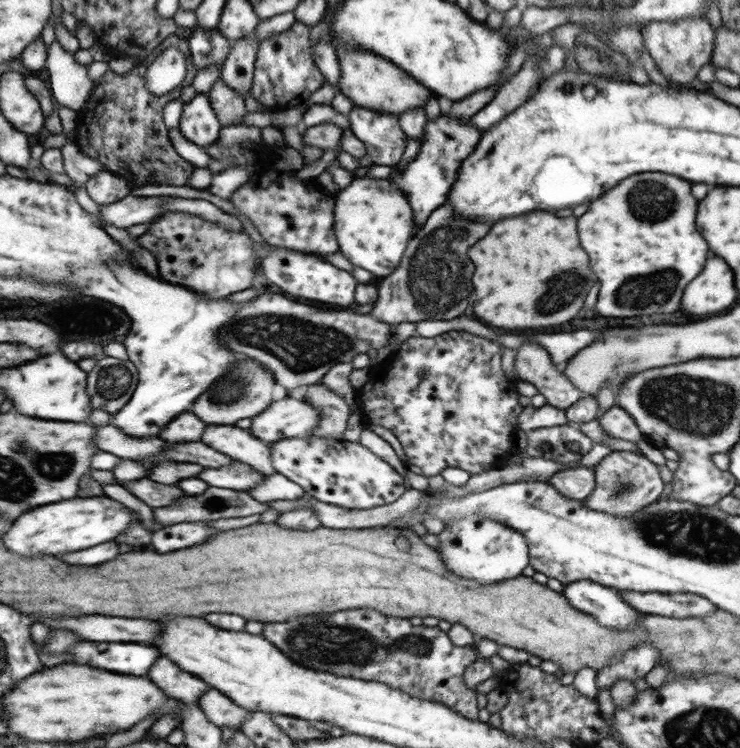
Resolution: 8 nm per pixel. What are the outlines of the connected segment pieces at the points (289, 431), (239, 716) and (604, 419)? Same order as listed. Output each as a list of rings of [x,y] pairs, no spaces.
[[[284,398],[272,404],[268,412],[252,418],[250,432],[254,437],[268,443],[282,439],[304,438],[315,431],[322,422],[323,413],[306,401]]]
[[[212,687],[204,693],[199,704],[204,707],[204,714],[208,720],[219,727],[233,726],[236,730],[240,730],[241,724],[251,716],[251,711],[238,706],[228,696]]]
[[[615,405],[608,411],[602,412],[596,420],[604,428],[604,432],[612,438],[620,438],[636,444],[645,440],[636,422],[620,406]]]

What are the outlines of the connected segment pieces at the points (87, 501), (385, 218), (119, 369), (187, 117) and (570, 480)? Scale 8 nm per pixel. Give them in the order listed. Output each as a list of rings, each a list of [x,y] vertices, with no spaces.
[[[76,498],[64,500],[60,504],[48,504],[44,508],[36,508],[24,514],[14,528],[4,536],[4,542],[22,556],[64,556],[68,552],[80,552],[110,540],[116,540],[120,534],[128,530],[132,520],[140,516],[126,508],[122,502],[112,498]]]
[[[356,177],[352,182],[338,192],[340,200],[336,200],[336,236],[340,236],[340,250],[342,254],[354,264],[360,266],[368,272],[372,272],[374,276],[390,276],[394,272],[394,268],[400,264],[406,244],[412,238],[412,208],[408,204],[408,200],[402,196],[399,184],[392,179]]]
[[[104,357],[89,376],[89,392],[96,408],[104,408],[116,416],[132,401],[139,388],[141,372],[132,359]]]
[[[200,93],[192,102],[185,103],[181,122],[182,132],[196,144],[205,147],[220,136],[223,123],[218,122],[214,106],[207,94]]]
[[[574,466],[574,468],[566,468],[566,470],[552,475],[548,482],[555,485],[559,492],[563,493],[563,496],[582,501],[589,494],[592,494],[596,486],[594,467]]]

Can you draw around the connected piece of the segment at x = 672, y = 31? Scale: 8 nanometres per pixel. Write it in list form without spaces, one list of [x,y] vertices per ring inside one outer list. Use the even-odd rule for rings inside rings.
[[[702,16],[685,18],[678,22],[652,21],[644,23],[640,30],[644,39],[644,46],[650,52],[658,70],[674,85],[692,82],[698,77],[703,66],[711,64],[715,51],[715,31],[708,20]]]

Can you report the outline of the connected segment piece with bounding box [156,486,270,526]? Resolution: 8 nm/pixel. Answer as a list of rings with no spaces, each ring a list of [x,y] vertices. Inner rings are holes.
[[[209,486],[204,494],[177,500],[174,506],[156,510],[156,518],[162,524],[218,520],[218,518],[242,518],[268,511],[269,504],[254,500],[246,491]]]

